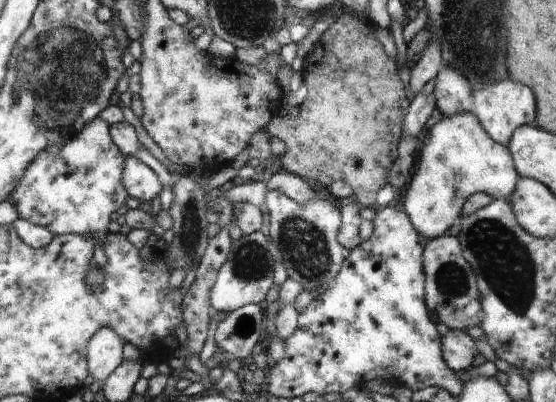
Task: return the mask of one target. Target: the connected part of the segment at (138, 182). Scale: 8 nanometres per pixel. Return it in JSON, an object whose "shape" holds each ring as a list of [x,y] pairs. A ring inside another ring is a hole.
{"shape":[[[136,156],[126,158],[124,175],[121,180],[130,197],[135,197],[140,203],[152,201],[163,188],[158,174]]]}

